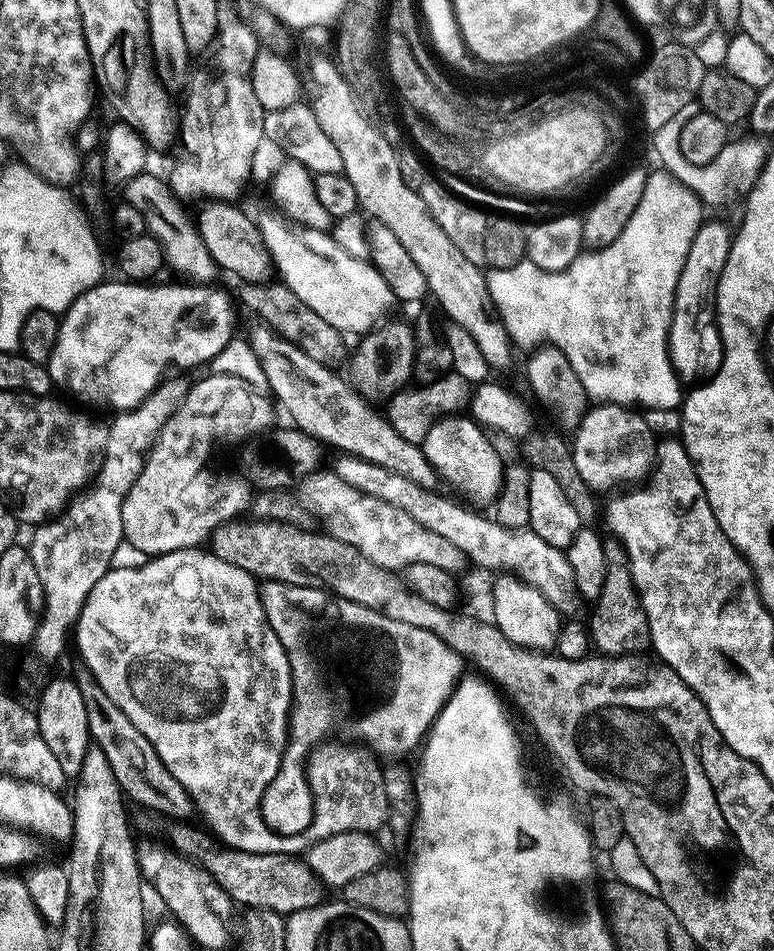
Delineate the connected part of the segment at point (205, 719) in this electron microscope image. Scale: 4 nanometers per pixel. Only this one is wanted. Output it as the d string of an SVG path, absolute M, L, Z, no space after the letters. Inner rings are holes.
M233 564L213 567L212 572L210 576L207 576L206 573L204 573L203 577L198 575L198 580L195 578L193 580L184 580L183 578L168 580L164 574L157 574L157 576L136 574L136 600L112 600L112 608L108 608L108 604L96 604L96 612L86 612L82 609L74 629L74 644L80 647L80 656L84 659L85 664L84 668L87 669L96 684L105 691L106 698L110 698L110 701L114 702L122 710L123 714L126 714L126 718L133 723L133 726L149 740L150 746L156 751L159 763L177 780L174 780L175 783L187 791L189 796L194 798L195 807L199 811L201 808L206 815L216 816L216 821L213 822L213 829L211 828L211 831L225 845L242 852L287 852L289 854L296 854L299 853L300 842L302 842L301 837L283 836L281 832L276 832L275 829L271 828L264 821L264 813L262 811L266 790L272 781L274 781L280 769L285 767L286 764L284 751L288 748L288 738L290 740L290 717L293 714L292 668L294 668L294 664L293 661L288 659L288 651L284 649L284 642L278 638L278 634L270 626L264 604L260 601L260 591L255 577ZM156 658L170 660L172 664L176 664L176 660L180 660L180 662L184 660L184 662L190 664L190 668L192 666L196 666L196 668L198 666L200 668L202 666L208 666L216 674L216 692L218 694L208 704L208 708L202 710L202 716L193 722L193 724L190 722L190 718L166 718L166 720L158 720L156 714L152 714L146 708L138 706L138 694L132 692L134 690L134 684L146 672L146 668L152 668L152 662Z

